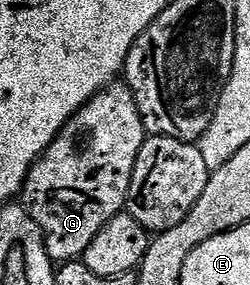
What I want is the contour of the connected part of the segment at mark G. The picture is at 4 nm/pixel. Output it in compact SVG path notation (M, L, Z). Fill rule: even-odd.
M108 85L63 126L45 154L32 165L23 182L21 199L27 214L43 231L48 257L55 265L82 260L93 237L126 208L133 169L148 135L131 88Z

